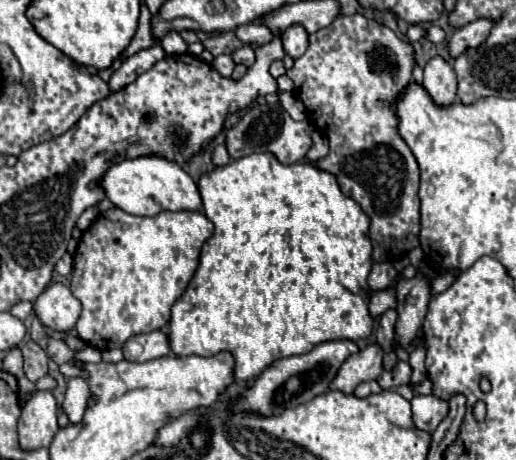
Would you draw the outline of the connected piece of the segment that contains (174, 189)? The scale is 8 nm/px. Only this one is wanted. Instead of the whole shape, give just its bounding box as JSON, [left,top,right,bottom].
[100,156,202,216]

